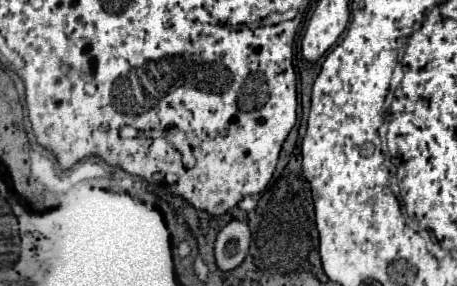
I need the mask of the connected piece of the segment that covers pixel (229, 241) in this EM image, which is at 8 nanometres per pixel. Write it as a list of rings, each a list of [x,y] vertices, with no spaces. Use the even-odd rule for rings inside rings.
[[[232,220],[218,232],[216,238],[216,262],[220,270],[232,270],[242,264],[250,248],[250,228],[242,220]]]

